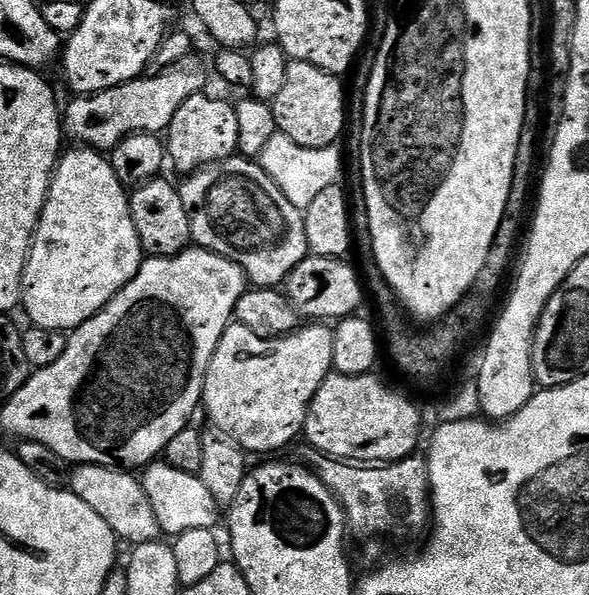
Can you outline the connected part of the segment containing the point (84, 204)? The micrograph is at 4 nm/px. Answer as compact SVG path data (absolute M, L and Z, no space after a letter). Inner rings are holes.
M75 145L72 148L72 151L64 150L62 152L51 180L51 188L35 230L35 237L31 241L31 254L27 257L27 267L23 270L23 298L21 300L22 310L27 310L27 315L31 318L30 322L34 326L41 329L57 329L68 333L74 331L85 321L92 319L112 297L121 293L121 289L125 289L125 285L129 285L129 281L133 281L133 277L137 277L145 258L145 252L137 233L137 225L133 223L133 217L131 216L131 200L128 188L119 180L117 173L113 173L110 158L106 154L82 145Z

